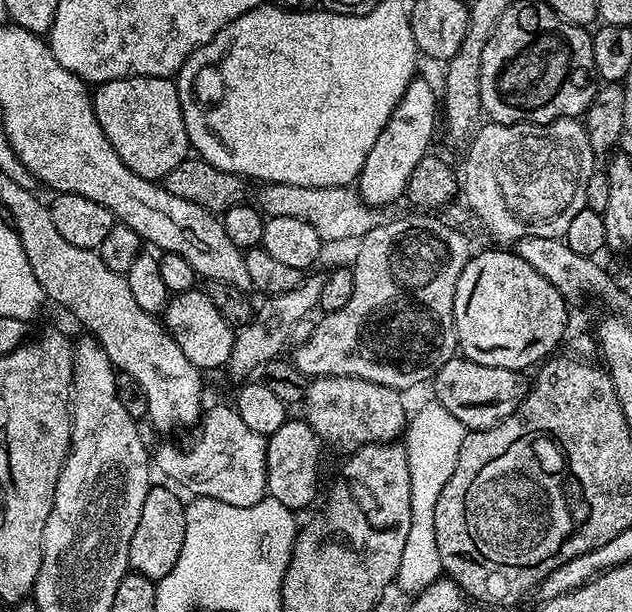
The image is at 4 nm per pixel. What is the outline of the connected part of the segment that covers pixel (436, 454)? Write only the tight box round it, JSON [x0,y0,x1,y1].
[396,400,468,596]

